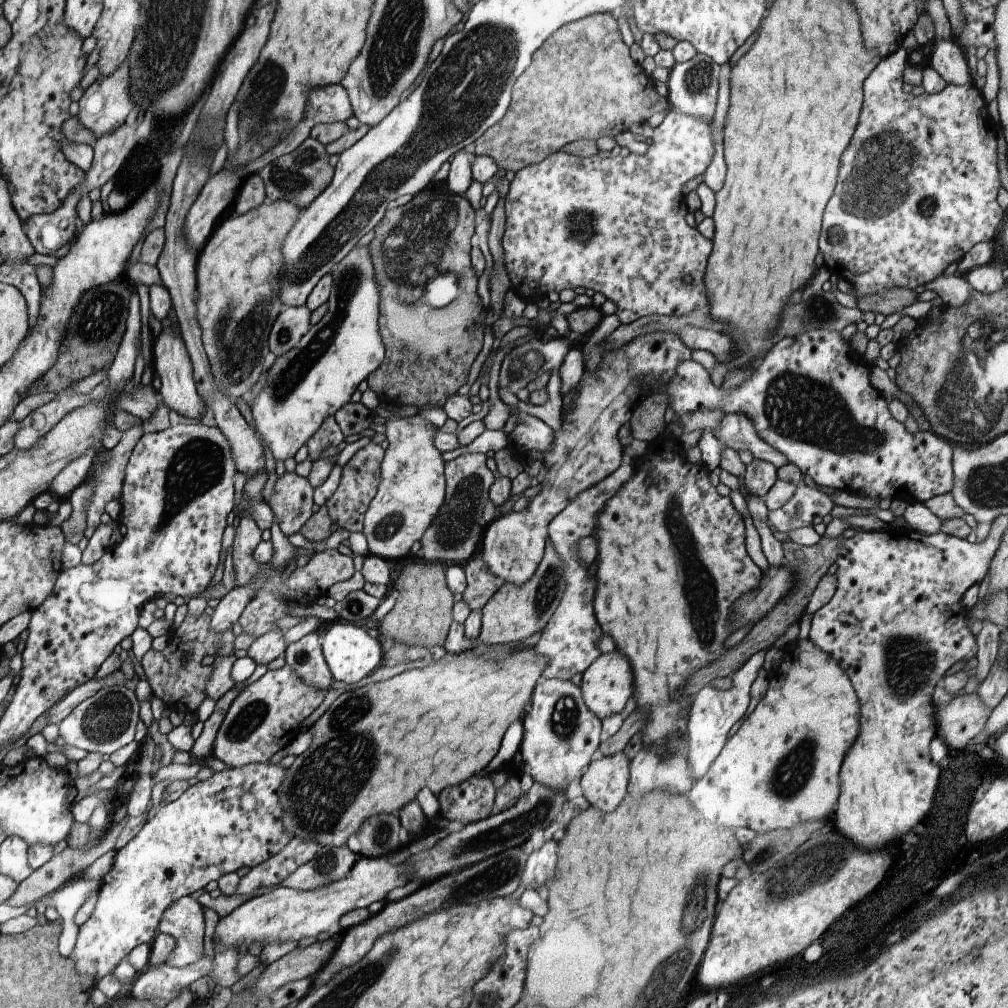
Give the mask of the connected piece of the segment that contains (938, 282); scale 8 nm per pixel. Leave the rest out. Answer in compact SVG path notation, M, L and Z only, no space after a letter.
M942 273L934 280L927 282L921 289L936 292L937 296L943 300L944 307L959 307L968 300L973 288L960 274L946 276Z

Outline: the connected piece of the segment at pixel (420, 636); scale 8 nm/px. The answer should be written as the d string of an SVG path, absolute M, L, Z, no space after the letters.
M415 559L405 566L395 582L398 597L392 610L378 626L380 638L426 647L442 646L453 624L454 593L449 589L445 577L446 567L439 562Z

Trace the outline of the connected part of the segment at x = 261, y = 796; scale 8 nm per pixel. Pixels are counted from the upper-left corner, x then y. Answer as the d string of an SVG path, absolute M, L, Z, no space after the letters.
M250 763L224 769L208 780L189 786L177 800L162 804L154 818L147 820L142 830L117 851L112 868L102 878L92 916L79 926L77 943L71 955L77 972L93 976L97 982L112 974L133 948L153 942L160 919L172 903L204 889L209 882L217 882L224 874L236 872L242 866L255 867L282 851L294 838L285 829L285 812L281 804L280 788L287 775L287 769L280 763Z

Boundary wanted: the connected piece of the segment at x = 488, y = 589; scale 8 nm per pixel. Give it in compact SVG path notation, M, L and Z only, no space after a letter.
M474 556L463 564L467 580L463 599L472 609L480 609L501 586L500 579L487 567L483 556Z

